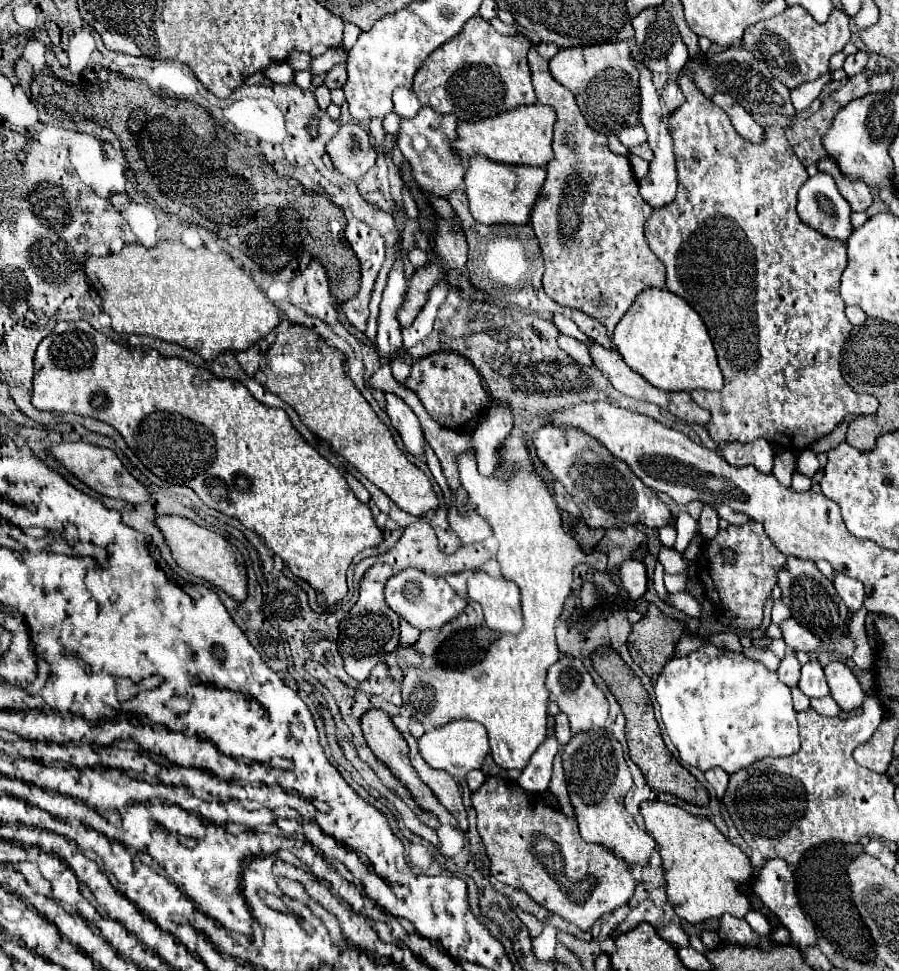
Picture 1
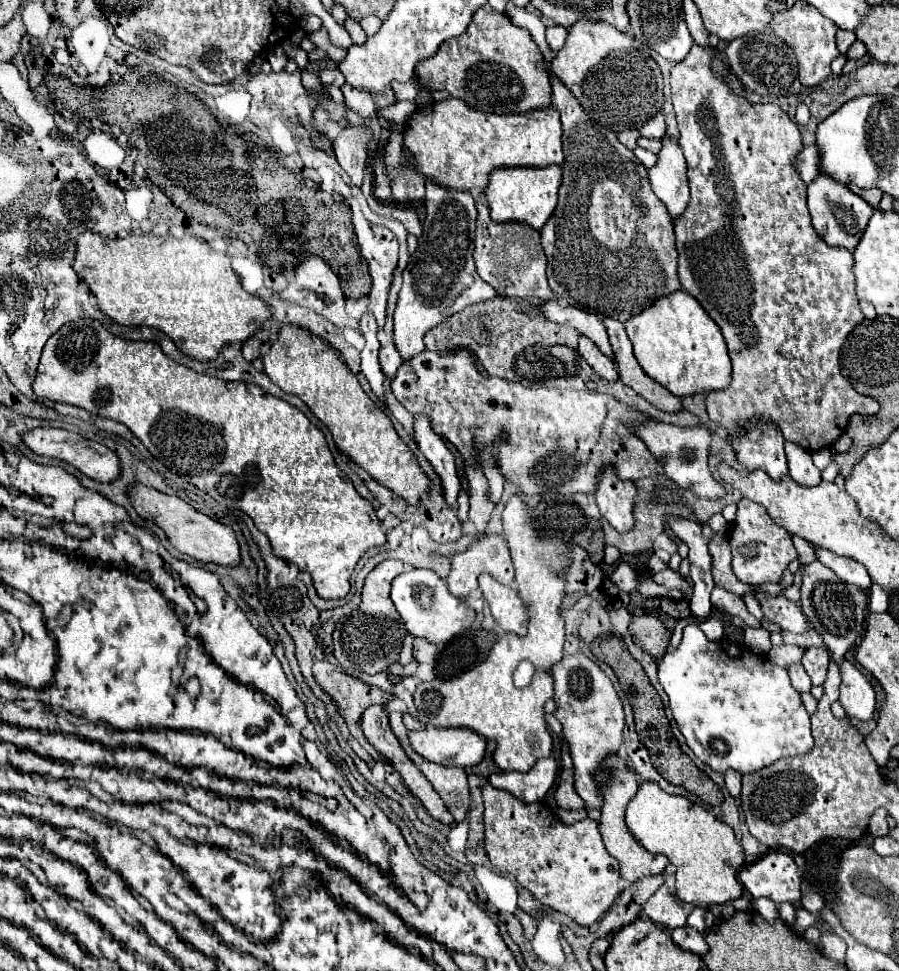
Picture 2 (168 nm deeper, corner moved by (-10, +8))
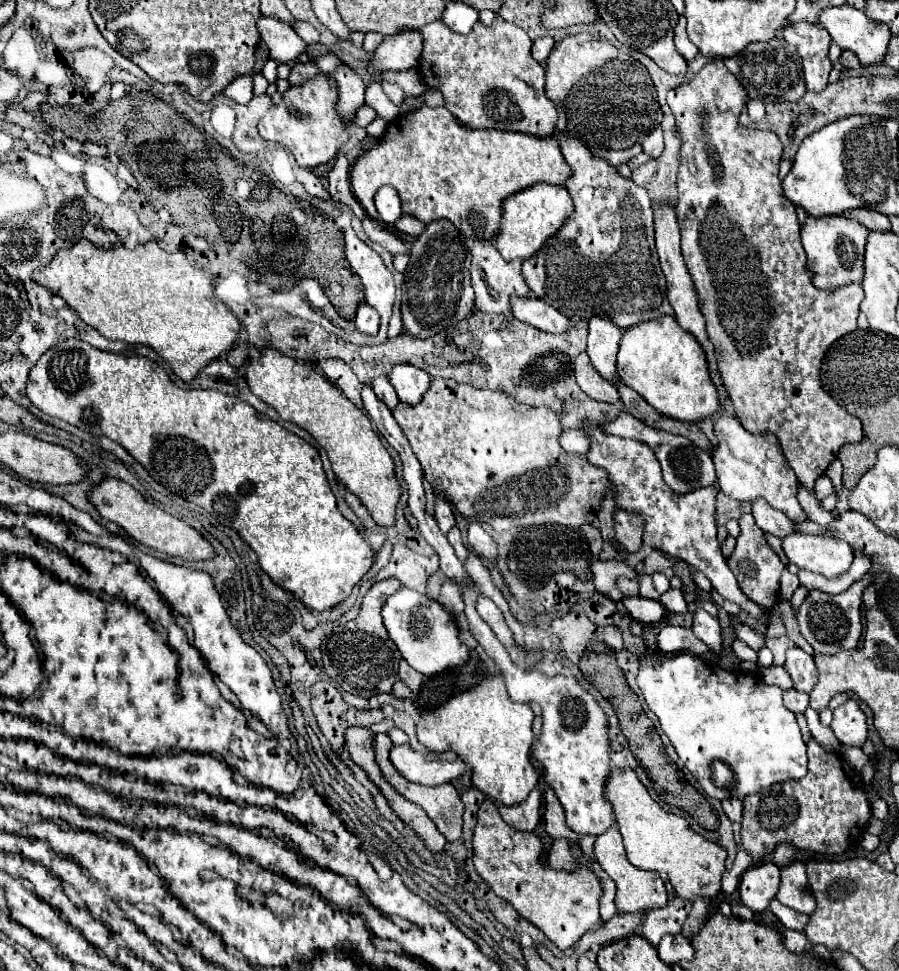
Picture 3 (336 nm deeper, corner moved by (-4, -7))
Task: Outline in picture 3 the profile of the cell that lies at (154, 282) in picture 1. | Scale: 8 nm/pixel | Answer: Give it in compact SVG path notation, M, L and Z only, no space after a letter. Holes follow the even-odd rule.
M86 240L76 242L72 248L58 250L50 264L42 270L32 274L32 280L40 286L48 288L52 294L58 294L66 300L70 308L92 328L96 328L108 340L122 340L122 342L138 342L156 350L172 368L172 372L182 378L184 382L192 382L192 378L214 358L232 350L240 322L238 318L216 298L212 276L198 268L188 256L178 250L174 244L170 248L162 248L158 242L146 242L132 248L132 260L144 262L130 262L130 248L120 246L120 254L116 258L116 248L98 248Z

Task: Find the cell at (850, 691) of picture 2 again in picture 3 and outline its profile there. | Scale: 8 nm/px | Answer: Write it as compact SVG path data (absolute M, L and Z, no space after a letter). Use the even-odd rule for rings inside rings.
M848 700L846 704L834 710L834 720L830 724L830 730L834 732L838 742L844 746L862 748L862 744L868 740L866 716L854 700Z

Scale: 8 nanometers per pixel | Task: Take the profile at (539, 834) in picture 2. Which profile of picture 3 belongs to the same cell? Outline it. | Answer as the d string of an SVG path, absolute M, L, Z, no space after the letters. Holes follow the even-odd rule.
M484 800L478 810L472 848L478 876L494 890L496 896L510 902L524 920L530 920L536 928L540 928L560 950L574 946L584 932L598 924L602 888L594 872L582 864L578 864L576 872L554 870L540 864L542 842L532 832L516 832L508 826L500 818L498 806L492 800Z

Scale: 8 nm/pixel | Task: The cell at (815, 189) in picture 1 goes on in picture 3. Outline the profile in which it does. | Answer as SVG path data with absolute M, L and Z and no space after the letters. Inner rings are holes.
M824 216L824 218L806 218L806 226L802 228L802 246L808 256L808 272L812 274L812 284L822 290L836 290L840 286L862 282L864 280L864 246L866 246L868 230L862 224L856 224L854 220L848 220L844 216Z

